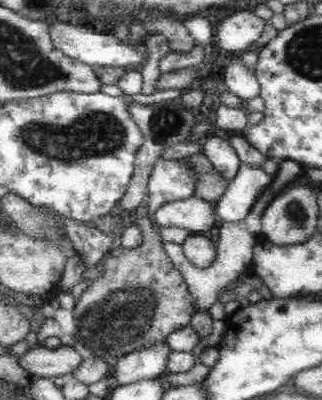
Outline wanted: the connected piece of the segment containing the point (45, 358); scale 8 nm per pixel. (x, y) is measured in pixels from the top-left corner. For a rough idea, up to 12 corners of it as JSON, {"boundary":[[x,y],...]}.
{"boundary":[[41,344],[20,357],[34,378],[73,375],[81,353]]}

